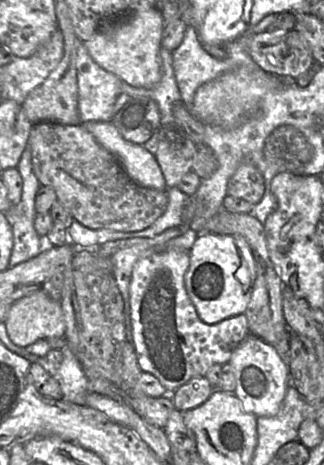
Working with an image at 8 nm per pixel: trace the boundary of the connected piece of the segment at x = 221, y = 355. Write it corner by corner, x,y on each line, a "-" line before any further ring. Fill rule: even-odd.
169,249
139,259
130,283
130,308
134,348
143,372
156,377
169,393
194,377
205,377
213,364
224,365
248,336
245,314
216,324
204,323
190,299
185,274
190,265
190,251

